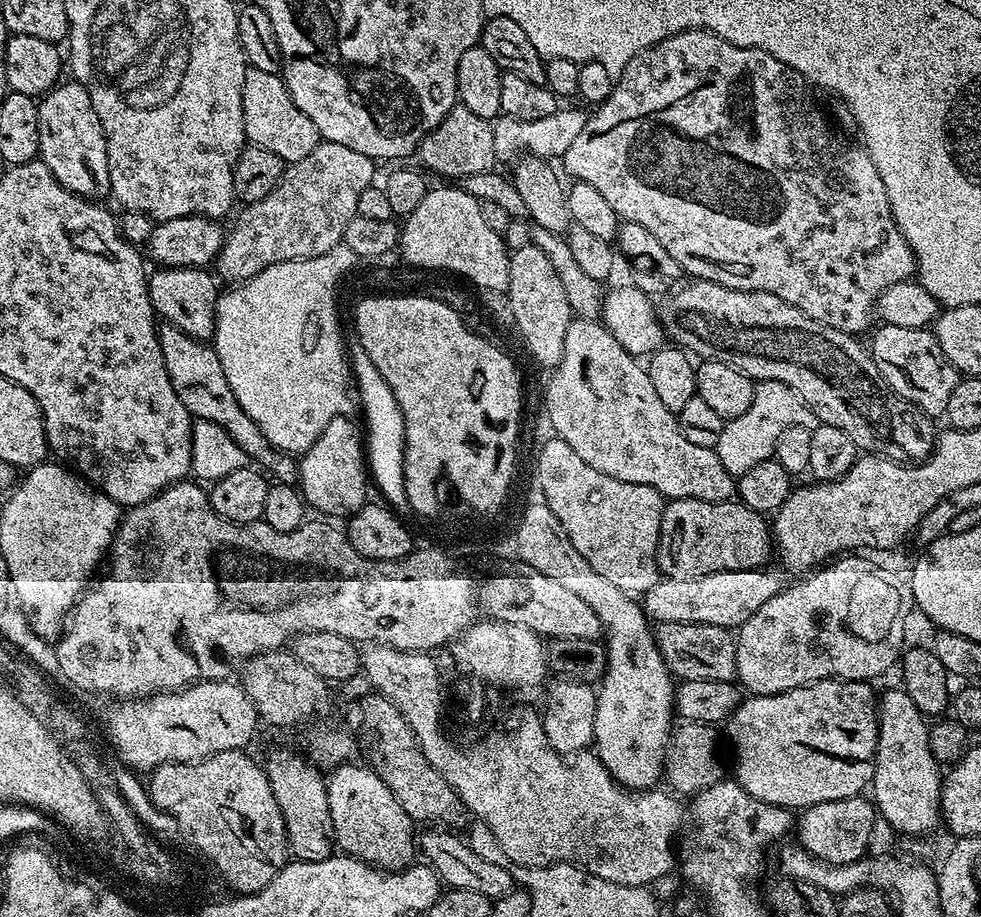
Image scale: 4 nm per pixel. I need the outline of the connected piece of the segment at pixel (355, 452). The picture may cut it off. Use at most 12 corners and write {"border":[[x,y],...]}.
{"border":[[334,418],[298,460],[309,509],[352,516],[370,500],[365,437]]}

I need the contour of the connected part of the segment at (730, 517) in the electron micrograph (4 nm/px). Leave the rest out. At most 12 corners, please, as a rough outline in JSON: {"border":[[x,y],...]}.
{"border":[[665,503],[661,577],[763,569],[769,521],[742,503]]}

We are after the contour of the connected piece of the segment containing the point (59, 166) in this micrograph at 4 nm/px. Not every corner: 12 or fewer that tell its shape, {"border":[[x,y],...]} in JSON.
{"border":[[81,84],[39,101],[39,159],[75,196],[112,191],[106,138]]}

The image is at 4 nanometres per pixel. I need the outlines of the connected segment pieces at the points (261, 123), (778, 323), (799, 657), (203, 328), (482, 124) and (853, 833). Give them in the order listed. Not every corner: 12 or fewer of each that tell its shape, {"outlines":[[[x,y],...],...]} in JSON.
{"outlines":[[[277,73],[244,74],[249,145],[293,164],[321,143]],[[681,283],[673,345],[782,382],[861,453],[923,462],[933,417],[871,351],[769,292]],[[844,554],[736,636],[736,680],[773,696],[875,681],[905,651],[906,584]],[[161,267],[153,312],[195,340],[216,335],[217,277]],[[457,103],[421,142],[429,173],[460,182],[498,161],[489,121]],[[867,795],[798,816],[798,844],[827,864],[862,860],[878,817]]]}

